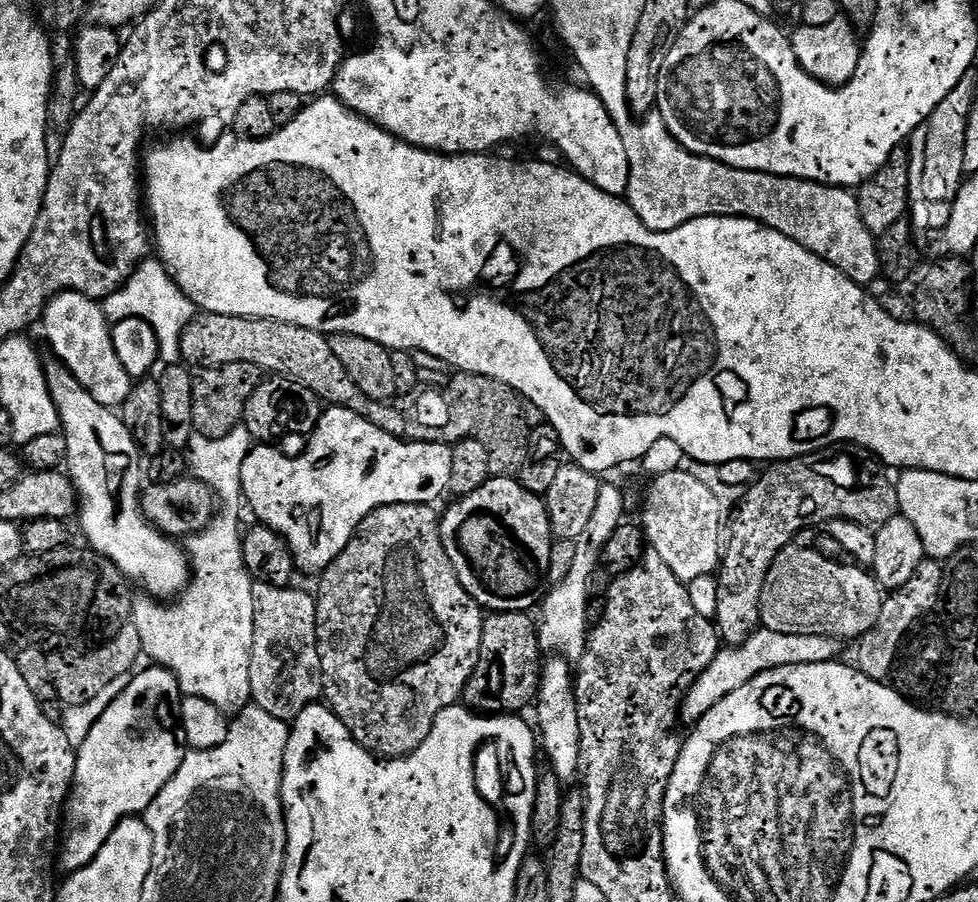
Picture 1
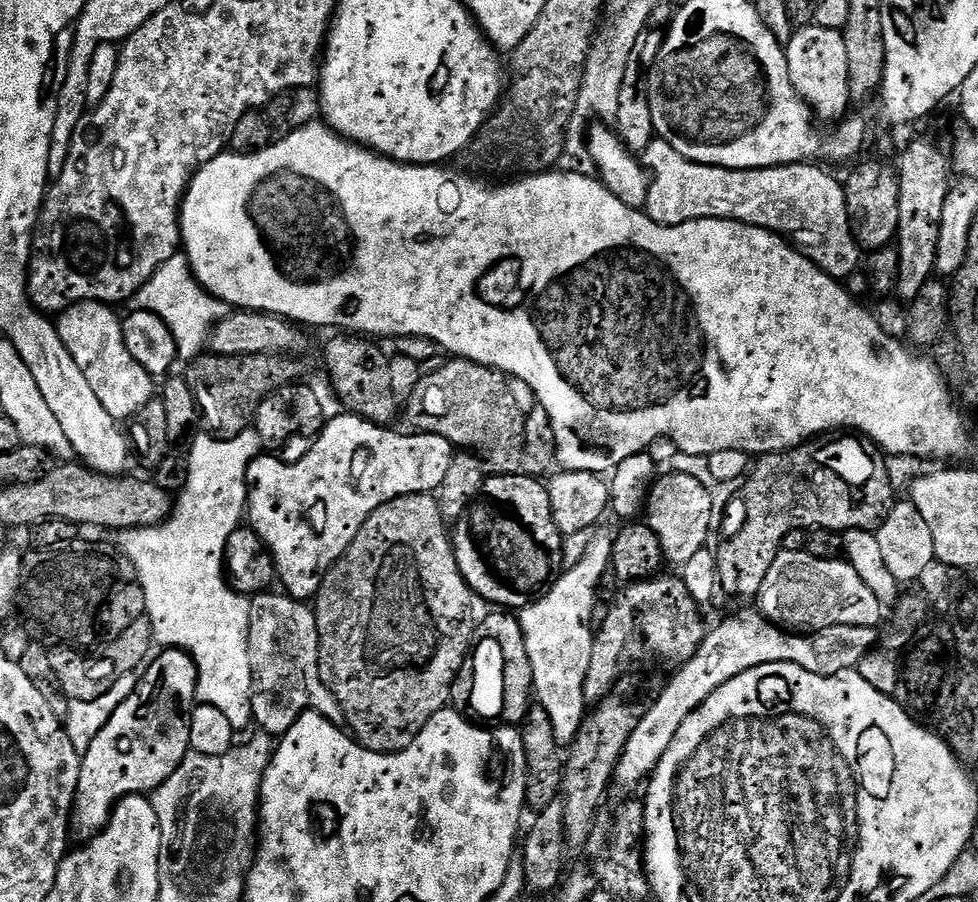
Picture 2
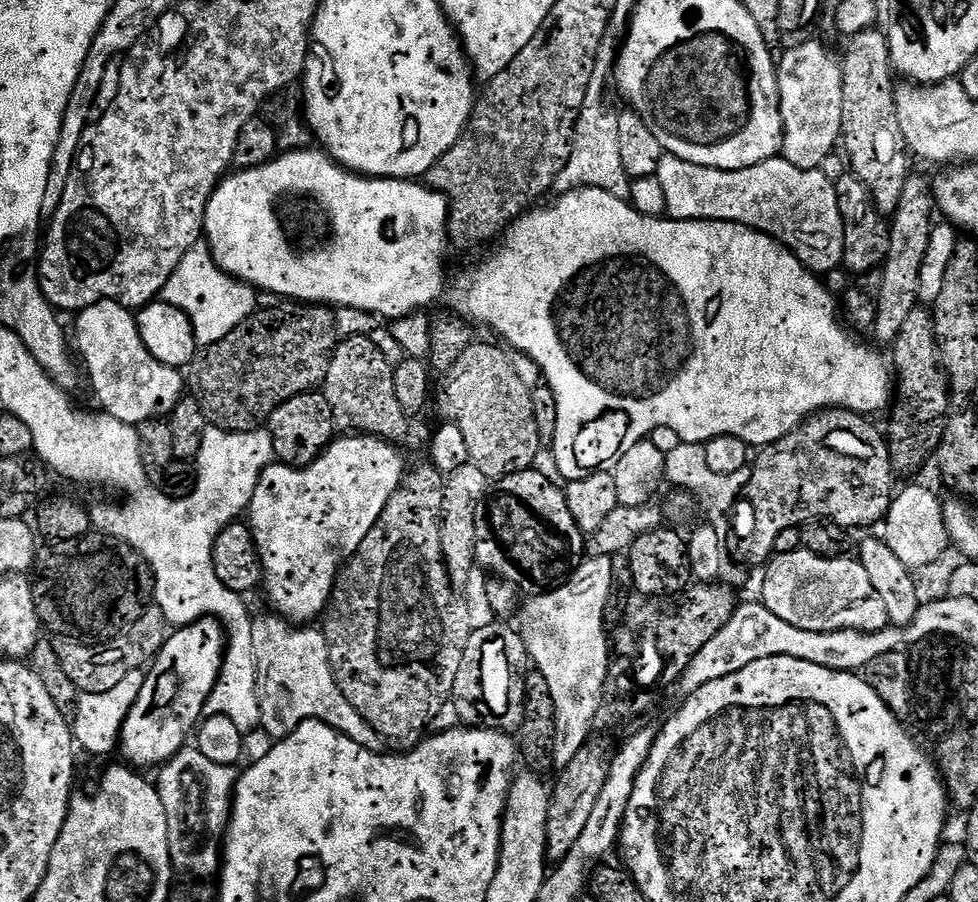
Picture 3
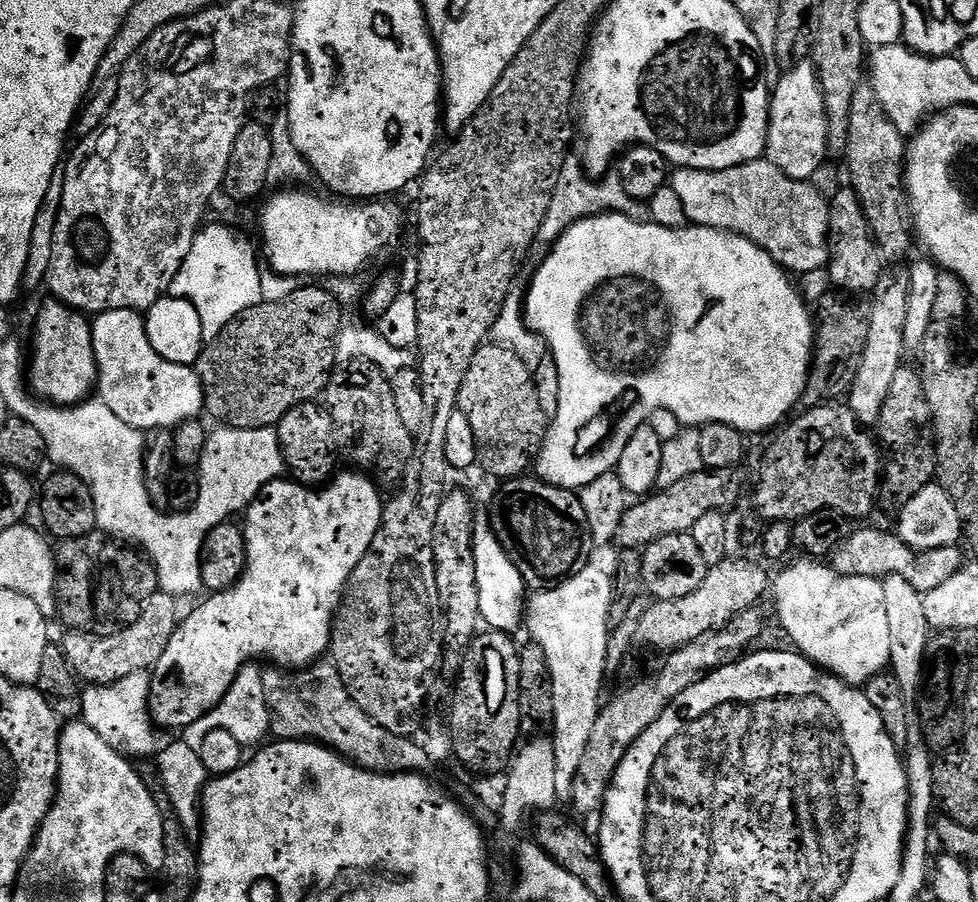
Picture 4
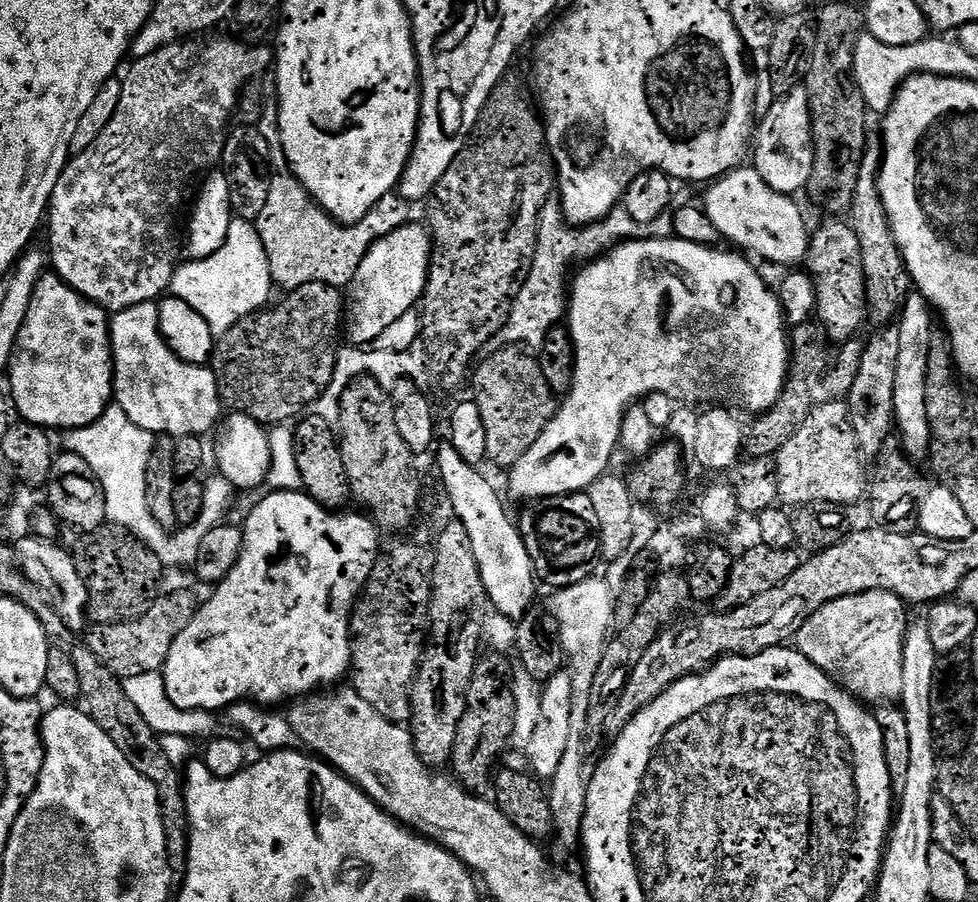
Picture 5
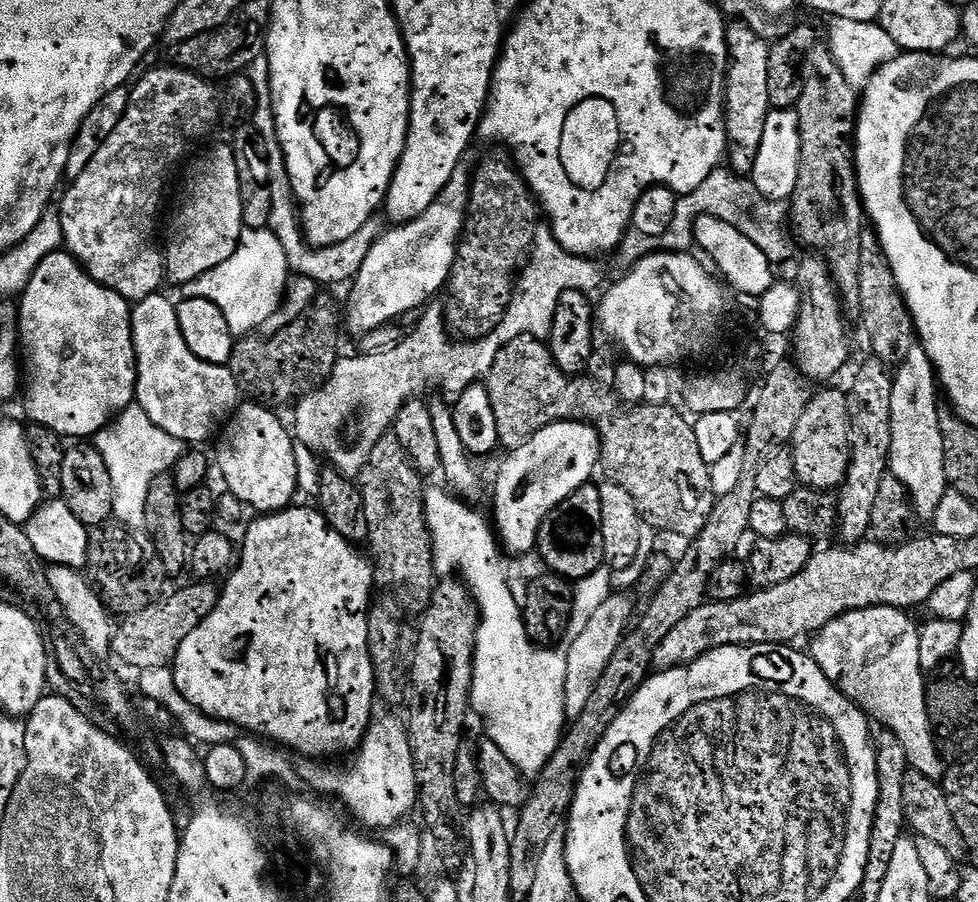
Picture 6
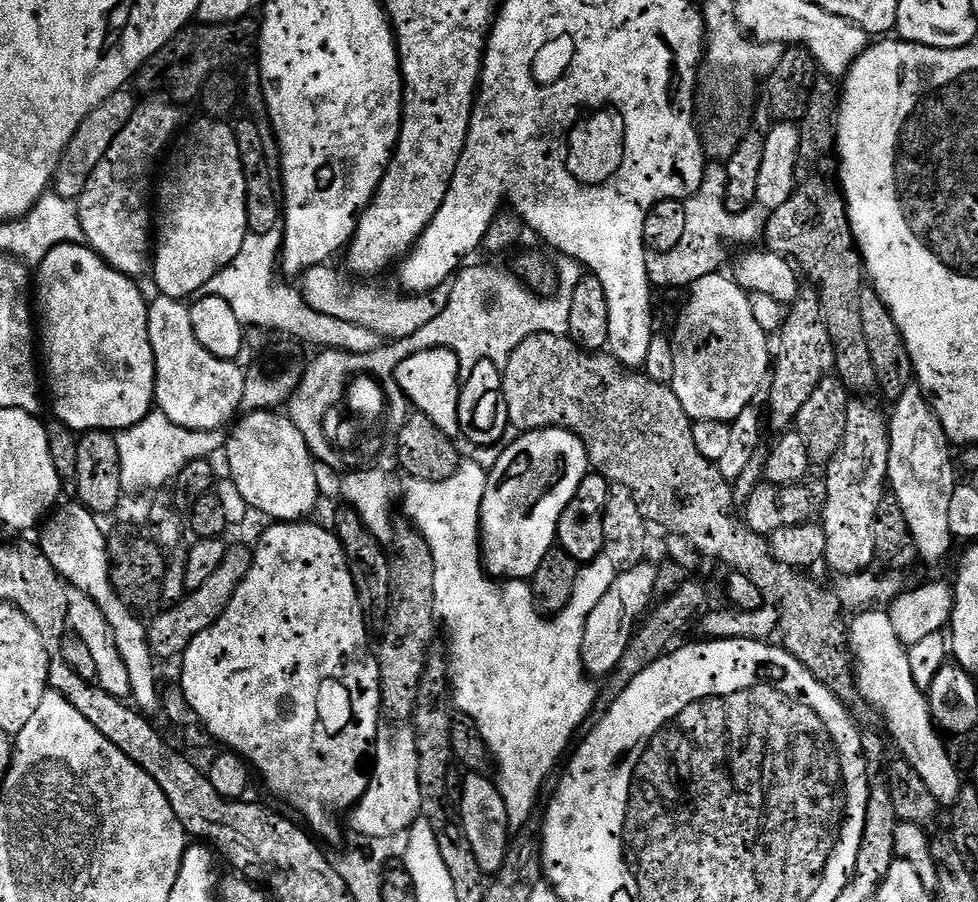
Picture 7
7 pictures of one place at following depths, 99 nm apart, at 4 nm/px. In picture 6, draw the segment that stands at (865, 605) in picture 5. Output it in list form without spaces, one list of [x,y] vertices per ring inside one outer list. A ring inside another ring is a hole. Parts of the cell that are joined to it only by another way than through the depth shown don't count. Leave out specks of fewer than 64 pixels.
[[[863,608],[847,612],[831,620],[825,628],[821,628],[811,637],[810,655],[822,670],[822,674],[830,678],[830,682],[846,699],[857,704],[865,716],[875,723],[877,720],[878,723],[884,724],[880,726],[896,735],[898,742],[902,744],[902,750],[906,750],[909,769],[921,772],[926,778],[939,781],[946,771],[946,765],[936,749],[936,740],[932,736],[928,717],[926,673],[920,667],[918,658],[920,629],[917,621],[912,621],[908,616],[911,615],[899,608]]]

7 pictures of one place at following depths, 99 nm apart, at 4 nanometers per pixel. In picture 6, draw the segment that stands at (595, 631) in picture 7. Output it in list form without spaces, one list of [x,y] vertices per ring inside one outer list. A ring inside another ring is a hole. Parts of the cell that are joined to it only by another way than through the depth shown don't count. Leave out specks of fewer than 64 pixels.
[[[609,594],[606,602],[602,602],[602,606],[598,606],[598,610],[594,610],[594,614],[586,622],[586,626],[582,626],[582,630],[571,637],[572,645],[567,645],[564,714],[569,721],[576,720],[578,714],[582,714],[590,694],[594,694],[594,686],[598,686],[598,678],[602,678],[602,673],[605,672],[606,665],[610,663],[610,658],[614,658],[614,650],[618,650],[618,646],[624,640],[624,633],[633,619],[630,596],[628,594]]]

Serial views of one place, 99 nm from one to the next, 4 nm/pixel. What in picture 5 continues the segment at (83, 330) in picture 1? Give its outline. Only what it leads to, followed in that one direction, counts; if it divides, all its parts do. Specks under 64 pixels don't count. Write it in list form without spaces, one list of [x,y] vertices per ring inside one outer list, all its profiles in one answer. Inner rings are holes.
[[[155,303],[130,306],[111,317],[112,390],[115,403],[126,410],[134,426],[153,434],[179,438],[203,437],[222,420],[222,401],[211,367],[187,364],[170,350],[160,332],[160,309]]]

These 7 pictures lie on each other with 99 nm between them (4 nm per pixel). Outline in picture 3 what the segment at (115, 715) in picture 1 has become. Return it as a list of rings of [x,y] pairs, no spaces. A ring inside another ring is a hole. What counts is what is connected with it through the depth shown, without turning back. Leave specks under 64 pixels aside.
[[[216,618],[197,620],[195,624],[185,624],[177,627],[176,632],[165,639],[160,652],[147,669],[145,684],[133,704],[123,726],[121,726],[118,741],[118,752],[125,756],[129,765],[145,770],[151,764],[163,766],[172,757],[177,756],[181,748],[189,743],[194,729],[202,719],[202,713],[214,686],[220,677],[220,667],[224,665],[226,651],[226,633]]]

